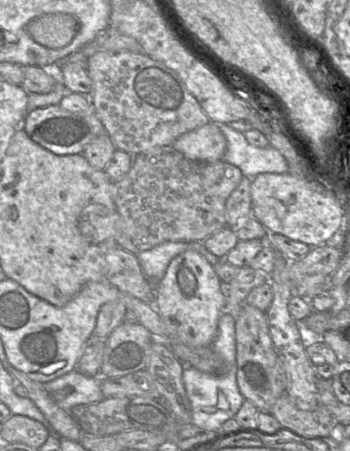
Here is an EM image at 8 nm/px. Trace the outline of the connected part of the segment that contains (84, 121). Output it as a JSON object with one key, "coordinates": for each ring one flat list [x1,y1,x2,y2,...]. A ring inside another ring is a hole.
{"coordinates":[[59,105,28,111,21,127,34,142,56,155,82,154,90,142,105,133,101,121,94,113,72,113]]}

